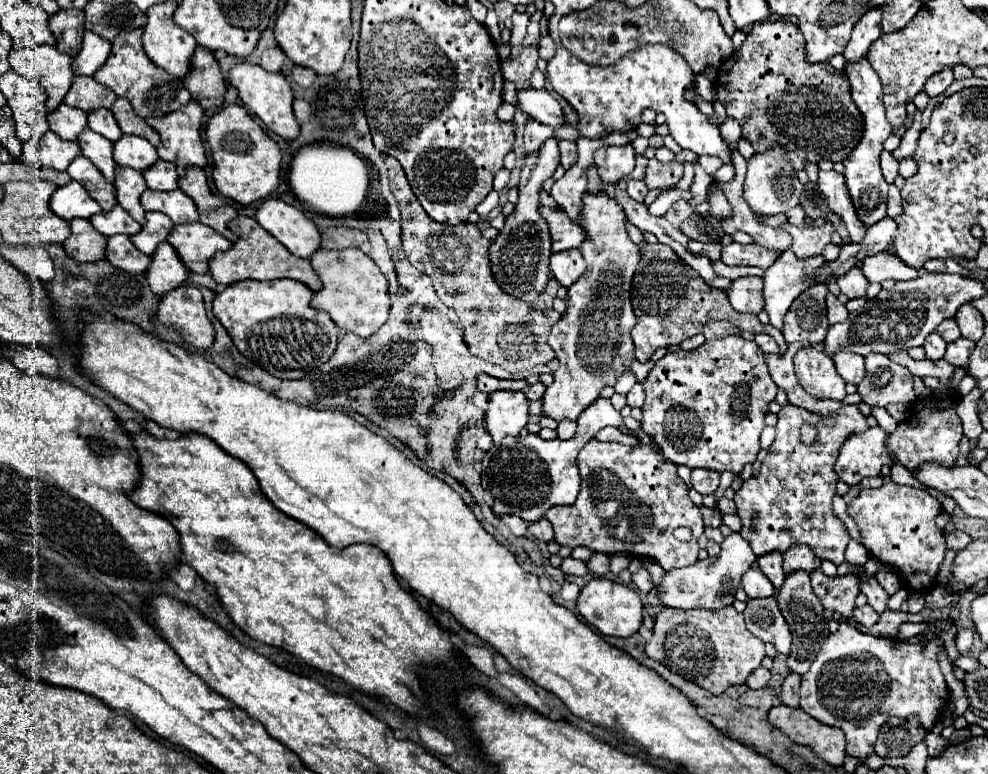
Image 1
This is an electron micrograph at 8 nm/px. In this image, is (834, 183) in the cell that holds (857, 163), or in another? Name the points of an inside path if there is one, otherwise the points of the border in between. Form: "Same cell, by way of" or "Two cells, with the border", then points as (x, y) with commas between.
Two cells, with the border (844, 175), (856, 214), (860, 222), (868, 228)

